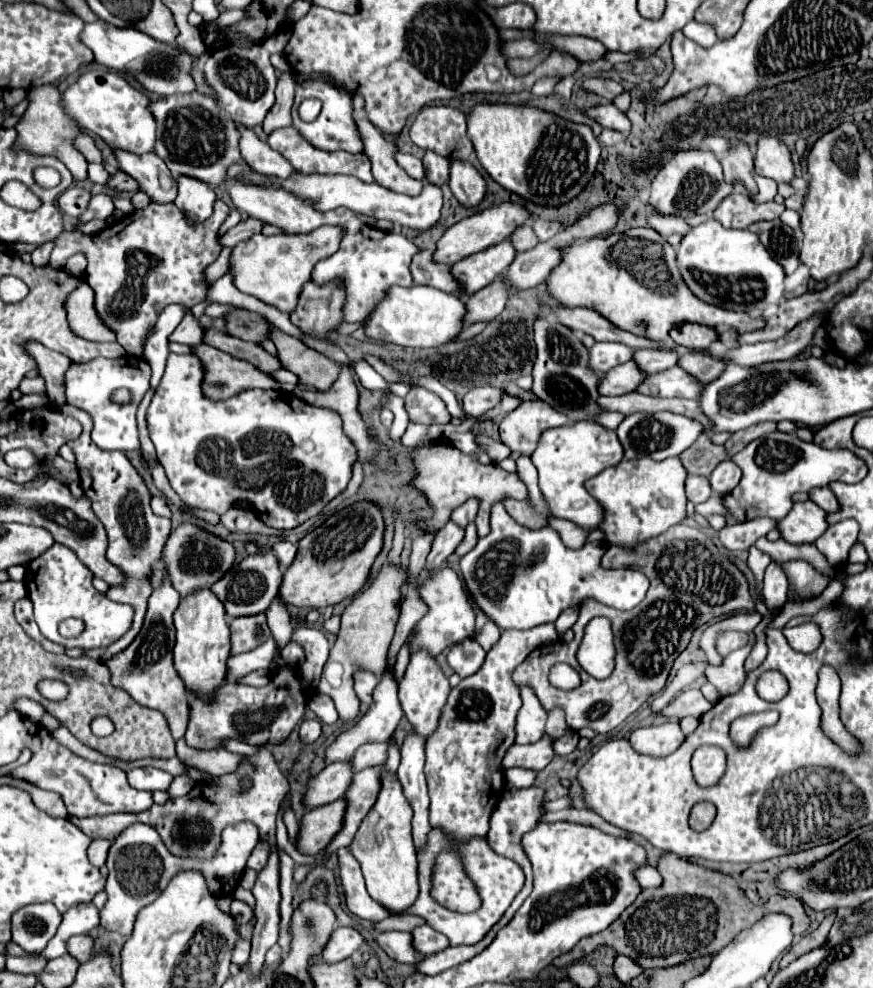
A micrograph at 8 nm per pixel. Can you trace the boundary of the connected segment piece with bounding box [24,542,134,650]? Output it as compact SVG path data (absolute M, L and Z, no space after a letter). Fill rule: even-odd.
M54 542L52 548L48 548L38 558L34 558L26 570L28 572L26 572L24 584L34 604L34 618L36 618L40 632L48 640L58 642L64 648L92 650L92 648L104 648L104 646L114 644L131 627L134 610L128 604L112 602L110 598L100 594L92 586L94 574L90 572L90 568L82 564L78 556L64 544ZM66 618L78 618L84 622L84 630L80 632L80 636L76 638L60 636L58 624Z

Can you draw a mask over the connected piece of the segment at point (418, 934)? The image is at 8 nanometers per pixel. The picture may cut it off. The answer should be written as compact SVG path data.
M428 924L418 926L412 932L412 936L414 936L414 948L418 948L418 952L422 952L424 956L436 954L436 952L440 952L440 950L450 946L448 938L444 934L440 934L440 932L436 932L434 928L430 928Z

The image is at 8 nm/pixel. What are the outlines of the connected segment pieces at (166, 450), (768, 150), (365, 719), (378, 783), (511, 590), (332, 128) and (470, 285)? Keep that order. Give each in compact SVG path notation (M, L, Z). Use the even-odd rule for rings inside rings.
M170 352L168 362L166 362L166 370L162 376L162 382L152 398L152 404L148 408L148 432L150 432L150 440L156 446L156 454L158 454L158 462L166 468L166 476L170 480L170 486L176 490L176 494L182 498L184 504L188 506L196 506L202 510L214 510L216 514L222 514L230 508L230 504L234 500L250 500L254 506L254 512L258 514L258 518L278 530L290 530L300 526L304 520L316 516L326 502L330 502L334 496L338 496L352 474L352 464L356 462L356 452L354 446L350 444L350 440L346 440L344 432L342 432L342 420L336 412L326 412L324 408L314 408L306 402L302 402L300 398L296 398L294 394L288 392L270 392L270 390L244 390L232 398L226 400L212 400L208 396L202 394L202 382L204 382L204 366L200 362L200 358L196 354L174 354Z
M760 136L756 142L754 170L776 182L790 182L794 178L794 166L786 144L776 136Z
M384 672L382 678L380 678L378 688L374 690L374 704L368 708L368 712L366 712L356 724L352 724L346 732L342 732L342 734L336 738L336 742L326 750L326 758L328 758L330 762L350 760L360 744L366 744L366 742L382 742L382 740L390 738L392 732L396 730L396 726L398 726L398 722L400 722L402 716L404 716L404 712L402 712L400 700L398 700L398 686L396 686L392 674L386 674L386 672Z
M380 766L364 768L354 776L354 784L348 790L348 808L346 808L344 828L342 832L338 832L336 840L326 848L328 852L334 852L340 846L350 844L354 830L358 830L358 824L362 822L362 818L376 804L376 796L380 794L380 790L382 790L382 768Z
M498 500L492 506L492 518L490 518L490 534L486 538L480 538L474 550L470 550L460 560L460 570L464 576L464 582L474 596L476 604L498 624L498 628L518 628L528 630L540 624L554 622L564 610L580 606L584 600L596 600L600 604L612 606L616 610L630 610L636 604L640 604L648 590L648 578L640 570L624 568L624 570L606 570L602 568L600 560L604 556L606 544L586 542L580 550L570 550L564 546L560 534L554 528L542 528L542 530L528 530L514 522L514 518L506 512L504 500Z
M302 80L296 86L296 98L294 98L294 106L292 106L292 124L294 128L298 128L298 132L302 132L302 136L314 144L320 150L346 150L352 154L362 152L362 140L360 134L356 130L354 118L352 118L352 98L342 94L340 90L336 90L334 86L330 86L328 82L322 80ZM304 98L318 98L322 102L322 112L314 122L304 122L298 116L298 106Z
M504 240L496 246L490 246L482 252L470 254L454 264L454 276L462 280L466 294L474 294L496 280L512 264L516 248L510 240Z

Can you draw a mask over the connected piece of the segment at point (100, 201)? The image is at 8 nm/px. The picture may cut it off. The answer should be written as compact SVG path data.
M96 194L96 196L92 196L86 212L78 218L78 228L94 218L108 218L108 216L112 216L112 212L114 212L112 198L108 194Z

